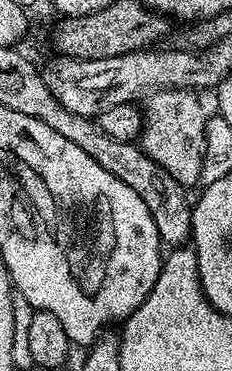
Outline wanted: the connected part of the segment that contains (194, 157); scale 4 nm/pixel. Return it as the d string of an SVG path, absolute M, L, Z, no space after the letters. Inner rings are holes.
M158 88L148 93L143 104L139 147L182 186L196 185L201 178L207 111L197 96L196 91L187 88Z

